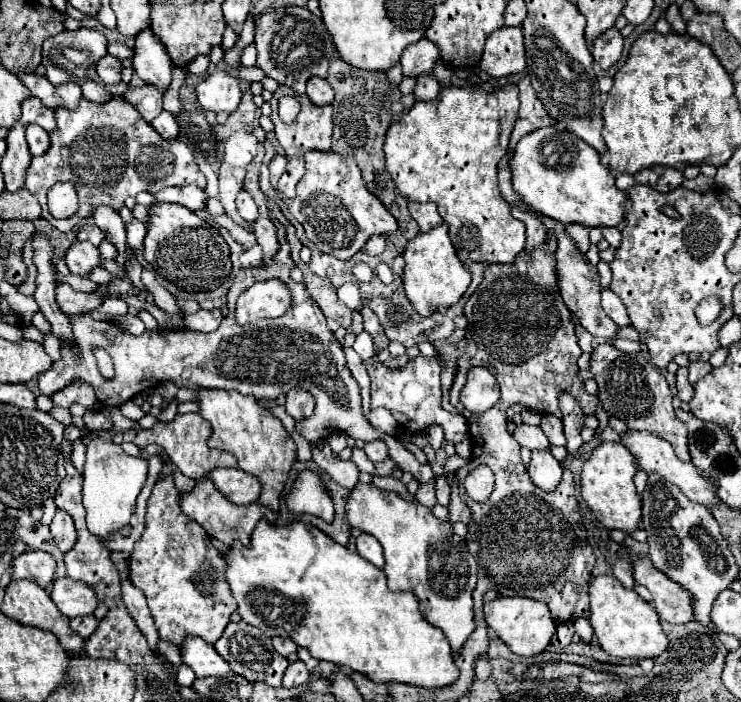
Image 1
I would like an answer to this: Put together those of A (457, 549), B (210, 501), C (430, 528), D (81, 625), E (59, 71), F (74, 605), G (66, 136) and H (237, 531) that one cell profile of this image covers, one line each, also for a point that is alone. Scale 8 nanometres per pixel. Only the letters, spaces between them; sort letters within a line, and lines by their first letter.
A C
B H
D
E
F
G

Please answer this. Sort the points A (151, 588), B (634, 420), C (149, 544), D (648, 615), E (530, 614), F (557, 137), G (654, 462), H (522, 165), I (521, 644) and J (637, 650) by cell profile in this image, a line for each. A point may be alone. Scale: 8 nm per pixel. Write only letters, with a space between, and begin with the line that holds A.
A C
B
D J
E I
F H
G

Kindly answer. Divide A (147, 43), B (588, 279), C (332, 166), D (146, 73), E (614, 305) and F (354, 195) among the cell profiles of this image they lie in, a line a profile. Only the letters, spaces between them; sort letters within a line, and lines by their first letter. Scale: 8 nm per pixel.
A D
B
C F
E

